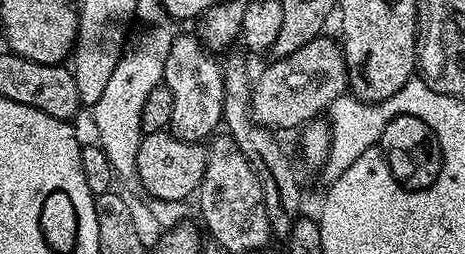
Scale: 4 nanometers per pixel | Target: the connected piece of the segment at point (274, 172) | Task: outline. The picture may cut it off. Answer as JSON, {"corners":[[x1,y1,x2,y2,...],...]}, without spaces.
{"corners":[[238,49,232,50,222,60,223,84,225,85,225,101,223,102,223,122,226,134,231,136,237,149,248,159,249,165,256,174,257,181,263,190,263,211,268,214,272,232,276,236,286,237,293,229,299,211,299,179,287,151,278,143,276,132,270,127,262,127,251,116,251,88,253,75,247,72,247,59]]}

